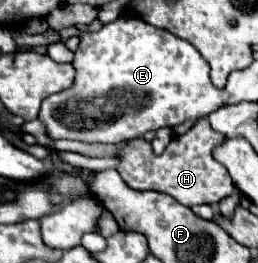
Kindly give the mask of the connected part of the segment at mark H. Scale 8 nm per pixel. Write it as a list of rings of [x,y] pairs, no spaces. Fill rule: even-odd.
[[[198,119],[198,123],[188,133],[174,137],[162,155],[154,155],[152,145],[144,139],[126,141],[124,149],[118,153],[120,163],[116,171],[132,189],[160,191],[186,207],[202,203],[218,205],[222,199],[234,193],[234,183],[228,179],[228,171],[224,171],[224,165],[212,159],[212,147],[222,141],[224,135],[212,131],[212,127],[208,127],[208,119]]]

